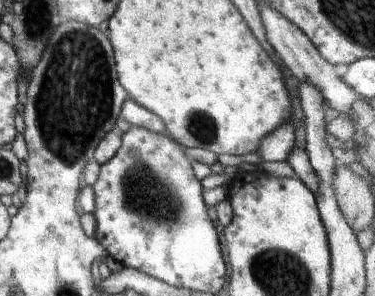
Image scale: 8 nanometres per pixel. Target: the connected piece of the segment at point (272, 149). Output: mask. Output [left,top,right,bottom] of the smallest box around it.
[256,118,297,162]

